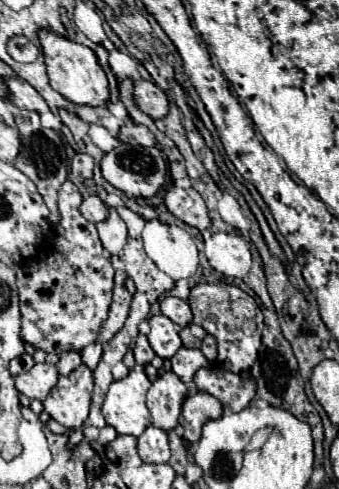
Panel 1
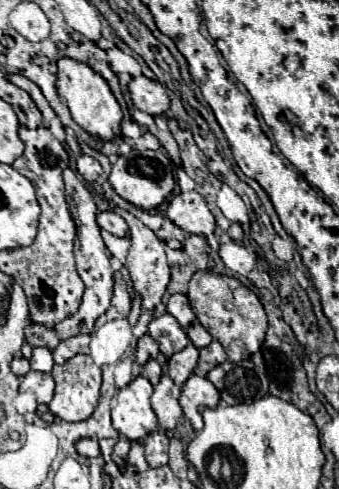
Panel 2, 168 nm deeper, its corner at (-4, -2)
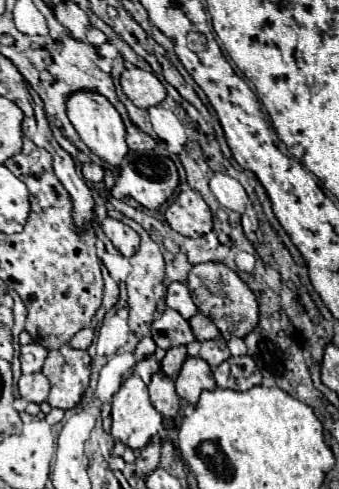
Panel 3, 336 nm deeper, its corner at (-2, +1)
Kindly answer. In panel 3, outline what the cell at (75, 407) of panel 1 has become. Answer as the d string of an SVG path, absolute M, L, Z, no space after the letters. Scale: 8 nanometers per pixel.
M67 345L49 351L43 375L51 381L47 403L59 409L73 409L81 403L91 377L91 357L87 351L71 349Z

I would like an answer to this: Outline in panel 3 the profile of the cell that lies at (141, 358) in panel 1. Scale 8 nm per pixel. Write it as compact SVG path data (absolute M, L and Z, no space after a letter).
M143 337L141 341L139 341L139 345L137 345L137 349L135 349L135 359L137 361L141 361L141 359L145 359L145 357L151 357L153 353L155 353L155 341L151 339L151 337Z

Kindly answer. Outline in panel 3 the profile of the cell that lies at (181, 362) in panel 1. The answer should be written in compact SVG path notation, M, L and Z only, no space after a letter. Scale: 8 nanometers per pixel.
M183 345L181 347L171 347L167 351L167 355L163 357L163 361L161 361L161 371L169 379L175 379L181 371L181 365L183 365L185 359L187 359L187 347L183 347Z

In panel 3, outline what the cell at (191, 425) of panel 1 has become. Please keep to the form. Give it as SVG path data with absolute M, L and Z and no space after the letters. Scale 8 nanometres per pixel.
M199 357L185 359L181 373L175 379L175 385L177 385L177 395L189 405L195 405L195 401L199 401L201 391L217 387L209 365Z

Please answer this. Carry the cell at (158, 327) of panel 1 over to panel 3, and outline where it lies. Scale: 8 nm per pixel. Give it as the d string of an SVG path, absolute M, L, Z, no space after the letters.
M165 309L161 315L155 317L151 325L151 335L161 349L187 345L195 339L189 323L175 309Z

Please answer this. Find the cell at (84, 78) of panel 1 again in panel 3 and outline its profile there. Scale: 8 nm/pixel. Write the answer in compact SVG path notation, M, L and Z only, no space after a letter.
M87 89L71 93L71 97L67 97L67 117L81 135L83 143L111 167L117 167L121 159L127 155L123 119L117 113L117 109L107 101L107 97L103 97L101 93L87 93Z

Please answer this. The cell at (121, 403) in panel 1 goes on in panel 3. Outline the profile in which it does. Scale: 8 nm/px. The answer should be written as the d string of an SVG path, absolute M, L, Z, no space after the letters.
M131 375L121 389L115 393L113 403L111 403L111 435L115 439L119 439L121 443L125 443L131 449L141 449L145 447L163 427L163 417L155 411L155 407L151 405L149 393L147 393L147 385L141 381L139 375Z

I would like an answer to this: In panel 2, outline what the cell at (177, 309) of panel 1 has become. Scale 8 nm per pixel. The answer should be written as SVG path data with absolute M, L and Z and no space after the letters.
M173 294L167 302L167 312L175 316L181 326L189 326L195 320L195 314L189 306L189 298L185 294Z

